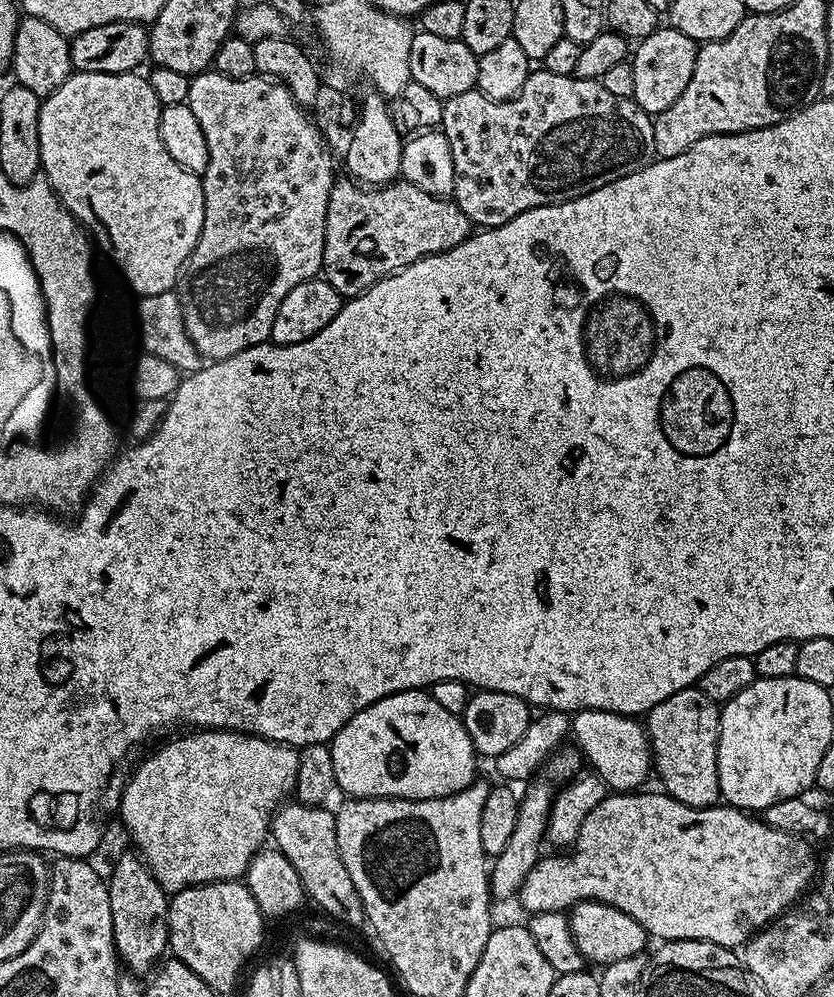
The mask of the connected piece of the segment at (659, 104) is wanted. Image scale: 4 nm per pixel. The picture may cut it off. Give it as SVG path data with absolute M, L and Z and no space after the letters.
M671 26L657 27L645 40L639 41L631 53L630 63L634 70L634 94L631 99L649 114L674 106L674 102L678 102L678 94L682 94L690 82L690 74L694 74L697 51L697 41L678 29Z

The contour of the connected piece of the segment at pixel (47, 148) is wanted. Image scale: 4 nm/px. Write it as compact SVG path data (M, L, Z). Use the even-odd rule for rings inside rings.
M73 71L58 90L54 90L43 97L40 105L40 117L38 118L38 142L40 143L40 167L43 179L56 192L58 199L67 208L70 215L79 220L81 225L93 237L105 240L112 247L112 256L124 275L124 280L136 291L137 297L153 296L163 292L171 292L177 287L178 281L184 271L190 254L202 234L202 218L204 217L204 181L197 173L182 170L166 146L162 146L162 134L158 134L158 118L160 117L161 104L158 102L158 94L150 86L150 82L136 72L123 72L122 74L102 74L101 72L78 72Z

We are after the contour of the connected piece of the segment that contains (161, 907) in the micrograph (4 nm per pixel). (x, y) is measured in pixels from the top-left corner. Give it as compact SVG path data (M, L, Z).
M132 850L117 858L112 868L112 877L109 875L106 883L110 894L110 914L114 918L114 942L119 963L132 972L151 973L165 959L170 948L169 893L164 891L147 864Z

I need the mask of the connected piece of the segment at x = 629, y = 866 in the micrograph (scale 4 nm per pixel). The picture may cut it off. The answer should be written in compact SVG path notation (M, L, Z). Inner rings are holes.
M637 790L609 794L605 796L602 802L598 802L598 806L594 806L594 810L590 810L590 814L586 814L586 822L582 822L580 835L576 837L576 842L571 845L570 851L567 854L552 854L556 856L545 855L536 863L534 870L530 870L527 884L524 884L520 888L518 904L521 904L528 911L528 914L535 914L537 912L557 911L558 904L555 904L552 900L544 900L544 892L549 892L556 900L562 899L563 896L573 896L571 899L576 902L597 900L598 902L609 904L618 910L622 910L622 914L630 914L630 918L637 920L647 930L649 937L656 939L657 936L657 941L705 940L706 942L714 942L723 948L736 950L747 944L760 929L767 928L783 912L788 911L791 905L801 899L802 894L809 891L810 885L817 879L818 856L817 853L816 856L812 853L813 845L805 837L786 834L782 830L770 827L769 824L764 823L763 819L760 818L752 821L748 817L751 815L747 811L739 808L733 808L731 806L723 806L724 808L720 808L721 806L691 808L682 802L678 802L673 796L669 796L663 791L646 791Z

